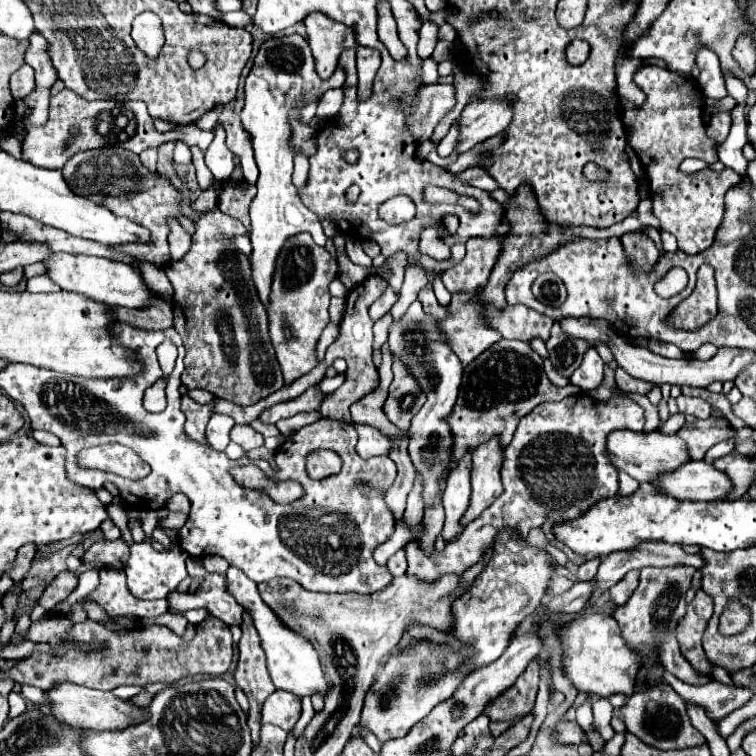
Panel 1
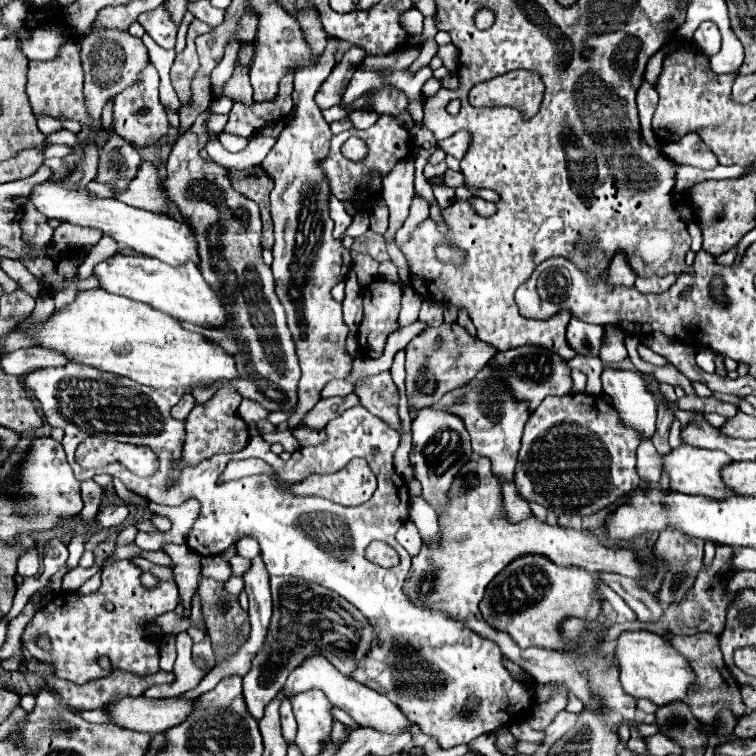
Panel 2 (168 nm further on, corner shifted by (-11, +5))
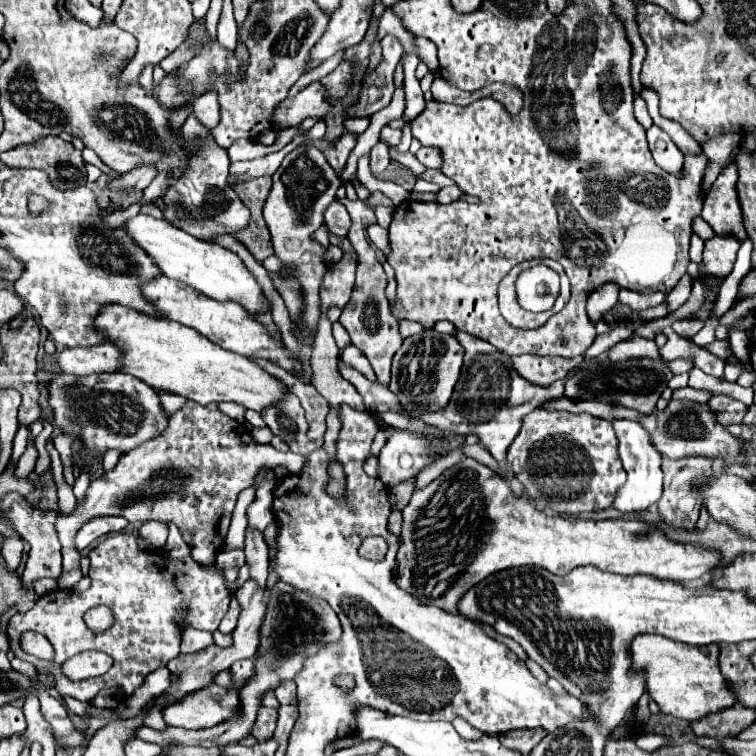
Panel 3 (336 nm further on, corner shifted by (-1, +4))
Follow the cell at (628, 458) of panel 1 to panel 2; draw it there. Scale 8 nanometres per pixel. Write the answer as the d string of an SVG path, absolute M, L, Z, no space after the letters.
M681 442L679 448L673 448L669 454L661 456L661 470L669 476L669 488L677 492L687 494L701 494L701 496L731 496L731 490L727 490L721 482L721 466L729 464L731 458L725 452L719 450L705 450L691 446L687 442Z

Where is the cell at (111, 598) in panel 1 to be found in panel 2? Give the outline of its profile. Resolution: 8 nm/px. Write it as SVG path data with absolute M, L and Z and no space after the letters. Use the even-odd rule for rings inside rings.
M115 560L115 564L105 564L101 570L101 586L97 592L87 594L87 596L79 596L77 592L59 592L53 596L53 600L47 604L47 608L43 608L41 612L37 612L31 622L25 626L23 632L23 644L29 650L31 656L35 656L41 662L51 662L55 664L55 674L63 680L71 680L77 684L85 684L87 680L95 680L99 676L105 676L107 672L97 664L97 660L101 656L107 656L113 664L113 668L121 668L121 670L131 670L139 676L143 674L155 674L159 670L159 646L157 642L149 642L145 640L144 627L147 624L154 623L159 614L175 610L177 602L179 602L179 590L173 584L159 584L159 588L145 592L145 588L139 582L139 574L141 570L131 564L129 560ZM105 602L115 604L115 610L105 610ZM41 636L47 636L51 642L51 648L45 650L37 644L37 640Z

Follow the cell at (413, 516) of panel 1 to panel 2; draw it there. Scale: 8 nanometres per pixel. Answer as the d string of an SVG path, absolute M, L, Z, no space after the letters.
M405 438L405 440L401 440L401 444L399 444L397 452L395 452L395 468L397 468L397 472L399 472L407 482L415 480L413 466L411 466L411 462L409 462L409 452L411 452L411 438Z

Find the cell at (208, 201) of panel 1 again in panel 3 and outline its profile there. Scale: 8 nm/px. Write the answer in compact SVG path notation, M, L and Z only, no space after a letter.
M165 275L157 277L157 281L153 281L149 285L143 285L143 293L157 305L157 309L163 317L169 317L171 321L177 321L181 325L195 329L209 341L225 347L227 351L233 351L233 353L239 353L245 357L253 357L253 359L271 361L289 373L301 371L301 361L293 357L293 353L285 347L285 343L281 339L271 337L267 327L263 323L259 323L255 317L251 317L249 313L245 313L243 309L239 309L239 305L217 303L217 301L205 297L203 293L197 293L197 289L189 289L189 285L181 285L181 281L173 281Z

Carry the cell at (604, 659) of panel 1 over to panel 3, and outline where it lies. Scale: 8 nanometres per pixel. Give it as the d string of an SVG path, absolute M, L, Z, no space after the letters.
M637 635L631 643L633 669L643 669L647 675L647 691L663 713L685 721L699 721L709 713L719 713L737 703L731 681L721 675L719 647L691 647L669 641L661 635Z

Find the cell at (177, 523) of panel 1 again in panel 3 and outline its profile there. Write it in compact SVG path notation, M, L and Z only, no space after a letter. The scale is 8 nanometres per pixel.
M159 521L143 523L141 529L139 529L139 537L145 539L145 541L149 541L149 543L151 543L153 547L157 547L157 549L165 547L165 543L167 543L167 533L169 533L167 527L161 525Z

